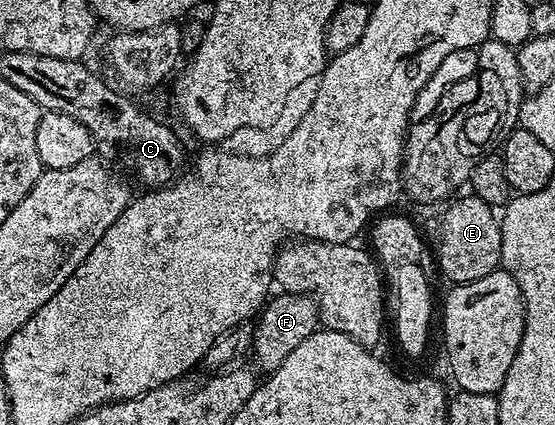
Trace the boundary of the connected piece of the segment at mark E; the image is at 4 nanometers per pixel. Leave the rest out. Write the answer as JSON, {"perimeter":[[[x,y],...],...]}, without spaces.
{"perimeter":[[[473,195],[461,197],[454,199],[459,201],[451,200],[445,206],[447,209],[442,217],[442,230],[438,233],[438,265],[442,268],[443,275],[454,285],[484,279],[484,275],[499,268],[502,260],[499,214],[488,203],[484,203],[484,199]]]}

